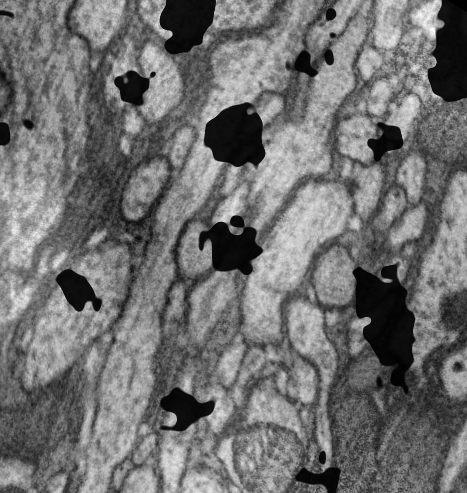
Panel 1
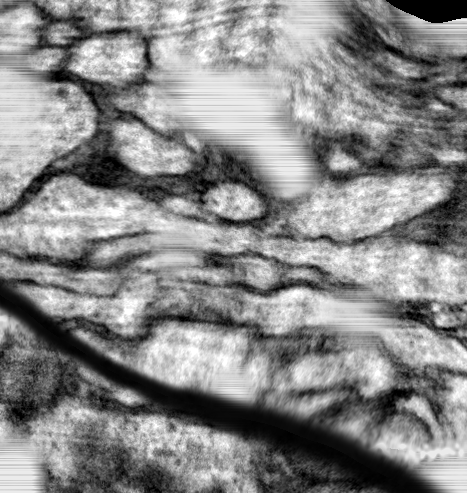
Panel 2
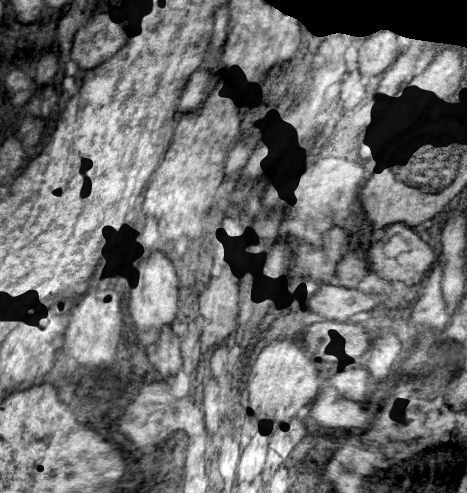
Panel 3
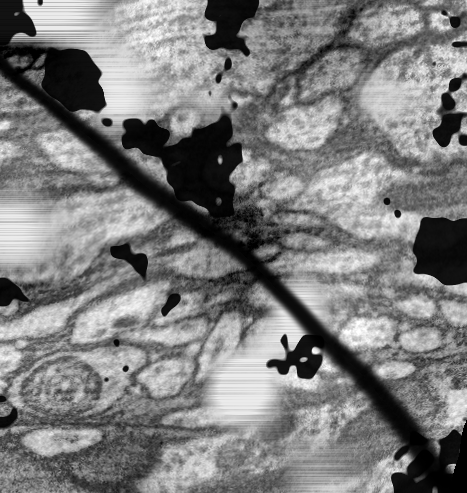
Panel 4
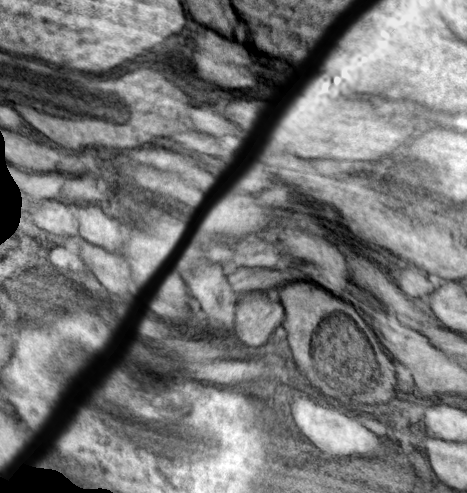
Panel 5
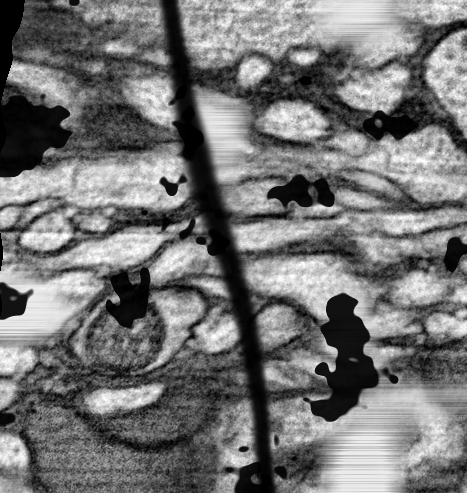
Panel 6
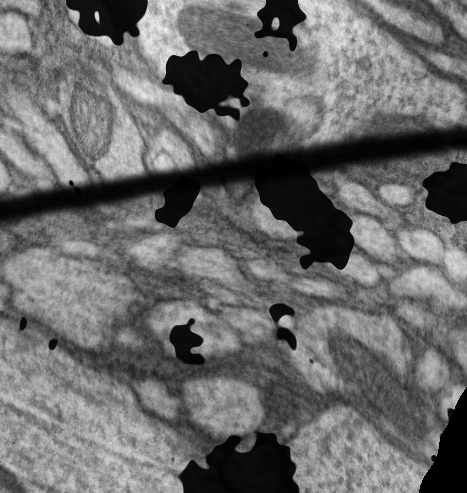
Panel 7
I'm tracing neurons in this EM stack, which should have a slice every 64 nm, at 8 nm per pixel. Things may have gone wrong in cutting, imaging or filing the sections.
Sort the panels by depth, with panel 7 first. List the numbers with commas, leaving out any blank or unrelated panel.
7, 3, 5, 4, 6, 2, 1

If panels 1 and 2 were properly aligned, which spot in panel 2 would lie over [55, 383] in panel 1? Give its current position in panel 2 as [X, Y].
[445, 205]

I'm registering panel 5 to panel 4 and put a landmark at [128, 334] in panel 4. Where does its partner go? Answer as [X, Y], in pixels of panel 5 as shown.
[302, 274]

